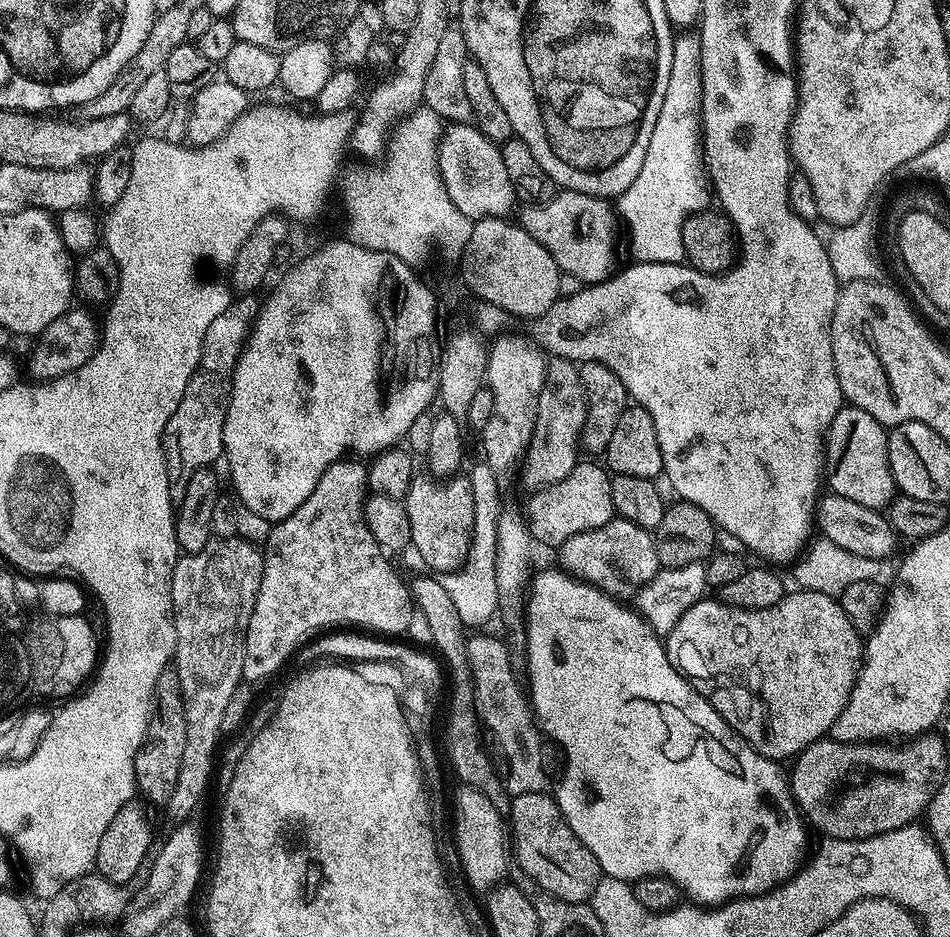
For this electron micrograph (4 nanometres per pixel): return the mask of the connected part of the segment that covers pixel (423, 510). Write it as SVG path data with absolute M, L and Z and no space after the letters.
M457 474L443 482L417 478L403 498L410 514L411 547L424 559L425 569L436 574L458 572L468 557L474 530L474 490L467 475Z

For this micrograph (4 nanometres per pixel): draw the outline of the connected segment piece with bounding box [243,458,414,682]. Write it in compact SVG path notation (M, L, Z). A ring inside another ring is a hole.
M341 458L334 461L330 467L324 471L322 478L318 478L318 486L314 486L314 490L310 494L310 498L306 498L306 502L302 502L302 506L298 506L298 510L294 510L294 514L290 514L285 520L277 520L271 525L272 533L268 536L268 545L263 545L264 569L262 570L262 582L258 590L258 598L254 606L254 614L250 614L250 626L244 635L244 675L245 681L261 682L267 676L272 676L280 667L287 665L296 653L296 649L307 644L313 634L319 633L321 630L331 629L333 626L351 626L356 630L367 630L372 634L387 634L389 637L396 638L399 634L407 633L410 626L410 618L414 611L414 601L409 585L400 581L398 573L392 569L392 564L384 549L378 546L378 542L374 542L374 534L370 534L370 526L366 526L366 518L364 517L364 502L369 495L368 486L368 469L361 461L356 458Z

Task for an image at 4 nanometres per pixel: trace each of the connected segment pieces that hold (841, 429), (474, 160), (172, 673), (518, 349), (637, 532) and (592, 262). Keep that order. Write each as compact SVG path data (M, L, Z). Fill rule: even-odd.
M845 406L832 419L826 437L826 484L835 495L877 510L887 509L897 495L888 461L888 432L866 410Z
M453 124L441 135L438 162L440 177L446 186L446 194L450 194L450 202L454 202L454 206L458 206L458 210L462 210L469 220L502 220L512 216L512 207L517 207L518 201L514 186L510 186L500 149L490 142L490 138L482 135L475 124Z
M169 666L158 674L152 695L152 716L148 719L148 729L134 758L134 774L139 793L160 806L167 805L170 794L178 782L178 769L182 767L182 750L186 746L186 710L184 695L180 689L180 679L175 667Z
M501 335L488 353L488 379L486 386L494 394L494 414L482 429L484 436L483 459L497 474L517 471L523 461L530 438L534 434L538 398L544 385L546 356L531 339Z
M613 518L594 530L566 538L566 542L559 545L558 552L559 567L563 571L577 580L592 584L604 595L613 598L635 597L640 587L654 578L661 569L653 533L634 522L619 518Z
M567 190L557 191L555 196L545 200L543 204L534 204L523 209L524 213L518 217L520 227L524 228L558 262L561 272L574 274L574 278L580 280L581 285L597 284L603 280L611 278L612 273L617 271L616 264L616 224L618 225L618 216L607 199L582 194L581 192L569 192Z

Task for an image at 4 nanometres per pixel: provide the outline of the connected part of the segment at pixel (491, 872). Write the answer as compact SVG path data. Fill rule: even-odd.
M467 786L459 790L461 792L456 796L454 848L455 851L460 851L460 864L464 867L462 876L467 887L481 894L487 894L497 887L510 872L510 867L508 868L510 840L506 835L506 820L502 813L492 805L490 798L486 798L486 794Z

